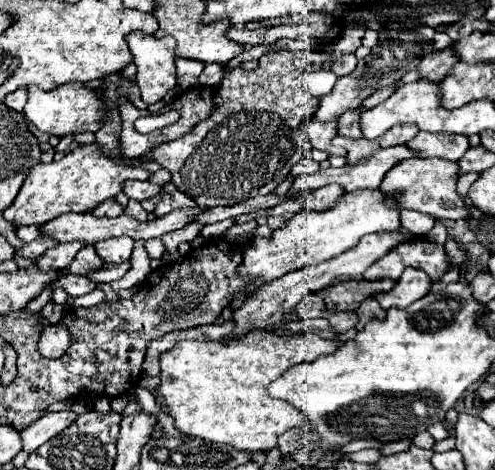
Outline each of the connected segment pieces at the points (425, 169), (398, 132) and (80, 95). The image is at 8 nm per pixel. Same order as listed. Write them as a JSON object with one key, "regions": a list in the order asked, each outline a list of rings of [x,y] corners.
{"regions":[[[[427,157],[427,159],[411,159],[401,161],[387,173],[383,179],[381,189],[385,193],[397,193],[399,203],[405,209],[415,209],[421,213],[429,213],[435,219],[467,219],[469,217],[469,201],[467,197],[457,193],[457,179],[459,179],[459,165],[457,161]]],[[[395,125],[395,127],[389,129],[389,133],[387,133],[387,147],[399,145],[399,143],[407,143],[407,141],[411,141],[417,133],[419,133],[419,129],[417,129],[415,125]]],[[[67,83],[53,91],[43,91],[39,87],[29,87],[29,101],[23,109],[23,115],[39,129],[57,137],[77,135],[83,131],[99,131],[103,125],[103,117],[107,117],[107,107],[103,97],[99,97],[93,89],[83,83]]]]}

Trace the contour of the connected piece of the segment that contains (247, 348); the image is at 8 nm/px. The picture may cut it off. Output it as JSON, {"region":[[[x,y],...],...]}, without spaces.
{"region":[[[259,329],[243,337],[243,341],[231,341],[227,345],[221,341],[183,341],[171,353],[163,355],[159,397],[165,399],[169,415],[175,419],[175,427],[181,433],[201,437],[211,443],[227,443],[239,451],[251,451],[251,453],[267,451],[275,447],[277,437],[281,433],[293,427],[307,429],[309,423],[303,411],[293,409],[293,405],[289,405],[287,401],[269,397],[267,385],[277,377],[281,377],[291,365],[315,361],[315,357],[319,355],[333,353],[333,349],[337,349],[333,341],[323,341],[313,333],[297,333],[291,337],[283,337]]]}

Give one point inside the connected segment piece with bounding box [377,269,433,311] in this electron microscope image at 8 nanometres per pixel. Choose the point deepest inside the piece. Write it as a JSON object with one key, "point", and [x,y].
{"point":[413,284]}

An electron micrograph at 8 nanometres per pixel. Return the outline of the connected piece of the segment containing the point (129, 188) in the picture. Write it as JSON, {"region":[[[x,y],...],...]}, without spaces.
{"region":[[[125,181],[123,191],[135,201],[143,201],[143,199],[155,197],[161,191],[161,187],[153,185],[151,181]]]}

